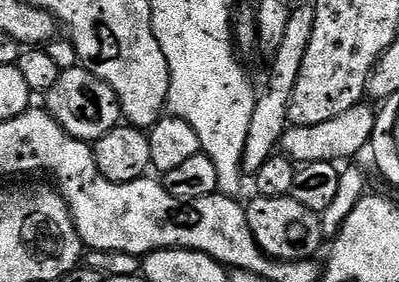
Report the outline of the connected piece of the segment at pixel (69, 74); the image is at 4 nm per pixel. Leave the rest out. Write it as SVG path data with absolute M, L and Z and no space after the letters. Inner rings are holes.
M84 68L63 69L56 79L56 84L44 95L44 108L46 112L64 127L68 135L77 141L93 143L99 141L108 131L118 128L123 120L122 108L116 99L116 91L108 87L96 75L92 75Z

